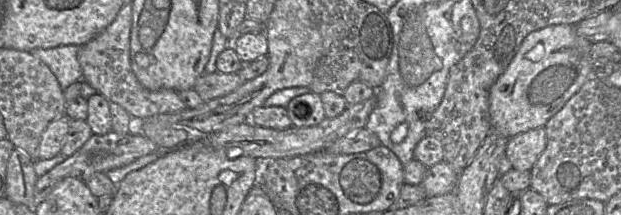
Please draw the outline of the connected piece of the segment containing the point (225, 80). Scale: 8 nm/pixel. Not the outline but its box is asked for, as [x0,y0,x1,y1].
[194,73,244,102]

